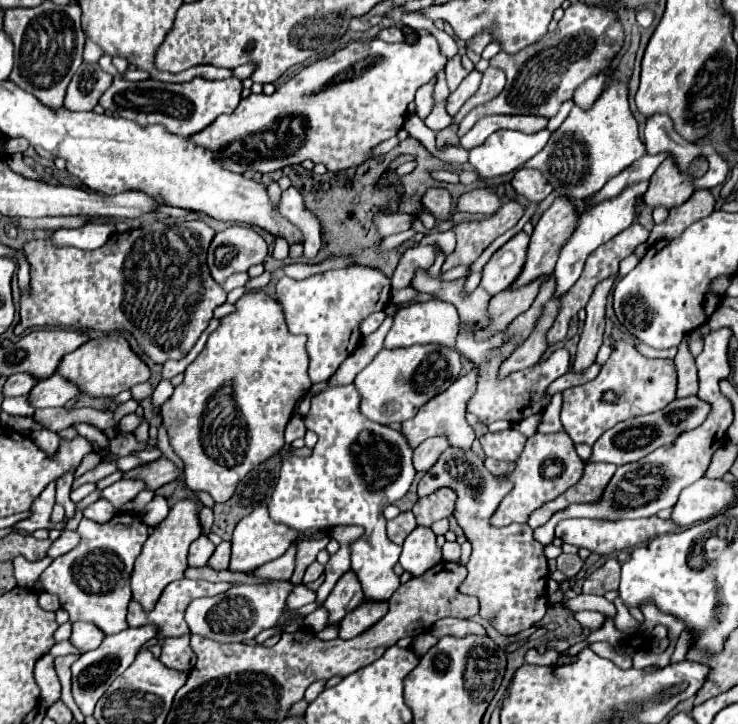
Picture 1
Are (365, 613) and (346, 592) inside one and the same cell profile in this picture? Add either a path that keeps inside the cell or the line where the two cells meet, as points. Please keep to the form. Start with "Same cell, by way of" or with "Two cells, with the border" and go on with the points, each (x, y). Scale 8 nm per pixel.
Two cells, with the border (339, 626), (340, 622), (348, 615), (348, 612), (355, 610), (363, 601)

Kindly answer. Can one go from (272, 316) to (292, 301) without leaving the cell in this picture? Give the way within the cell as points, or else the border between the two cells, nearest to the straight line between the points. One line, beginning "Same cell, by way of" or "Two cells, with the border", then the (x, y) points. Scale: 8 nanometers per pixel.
Two cells, with the border (277, 299), (281, 307), (283, 307), (288, 330), (295, 335), (307, 336), (307, 351), (309, 354), (308, 374), (313, 385)

